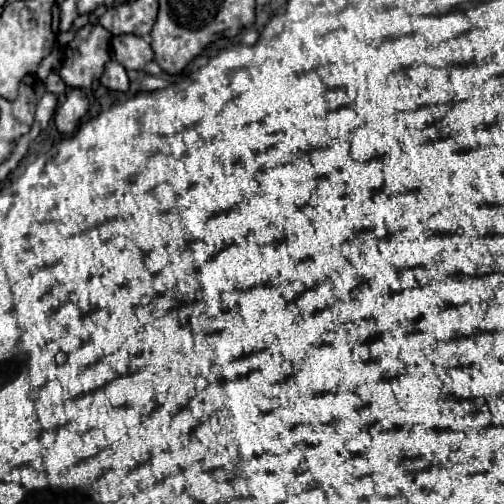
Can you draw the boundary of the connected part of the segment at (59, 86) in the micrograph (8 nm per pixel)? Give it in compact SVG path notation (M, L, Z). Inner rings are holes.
M50 72L48 78L44 80L44 86L48 92L52 94L64 94L66 92L66 84L62 82L62 78L56 74L56 72Z

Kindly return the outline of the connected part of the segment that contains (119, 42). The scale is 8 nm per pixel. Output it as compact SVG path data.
M120 34L112 38L112 52L114 58L126 68L126 70L142 70L152 58L154 52L146 38L134 36L134 34Z

